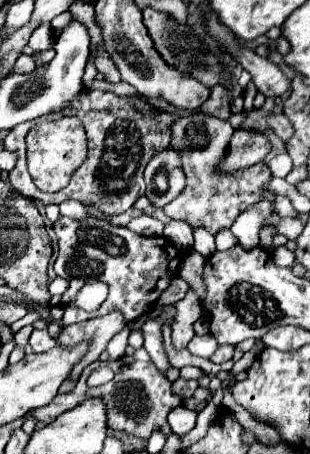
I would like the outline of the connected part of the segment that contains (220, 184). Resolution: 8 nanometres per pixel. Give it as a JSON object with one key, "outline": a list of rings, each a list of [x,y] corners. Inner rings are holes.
{"outline":[[[195,112],[195,114],[179,114],[171,122],[171,146],[179,150],[183,160],[183,170],[187,176],[185,190],[169,202],[163,210],[173,220],[185,220],[193,228],[205,226],[211,234],[217,234],[221,228],[231,228],[237,214],[243,212],[247,206],[257,202],[261,196],[275,200],[275,194],[265,190],[265,184],[271,178],[271,172],[265,166],[251,166],[245,170],[237,170],[233,174],[219,174],[217,164],[227,152],[227,144],[231,140],[233,126],[229,120],[215,118],[211,114]],[[187,126],[187,136],[185,136]]]}

